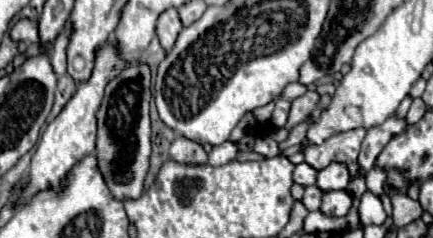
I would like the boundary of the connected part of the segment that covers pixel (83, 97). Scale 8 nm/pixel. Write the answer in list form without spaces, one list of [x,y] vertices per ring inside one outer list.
[[[109,42],[109,44],[101,46],[101,48],[97,48],[97,52],[95,52],[95,66],[93,66],[91,76],[77,84],[79,88],[75,90],[71,100],[65,104],[61,114],[45,128],[45,132],[41,136],[41,142],[39,142],[39,146],[37,146],[33,158],[31,158],[29,184],[27,184],[27,188],[23,188],[19,204],[25,204],[39,190],[45,190],[49,186],[59,186],[61,178],[71,170],[71,166],[75,166],[85,154],[95,152],[95,142],[97,142],[97,110],[99,110],[99,106],[103,102],[105,86],[113,78],[117,78],[127,64],[129,62],[119,54],[115,42]]]

